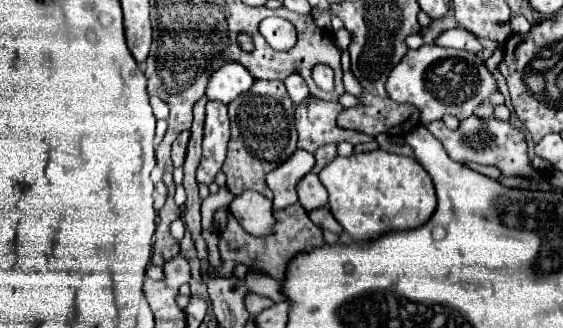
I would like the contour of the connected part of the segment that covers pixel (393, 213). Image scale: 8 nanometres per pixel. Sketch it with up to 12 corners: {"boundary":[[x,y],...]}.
{"boundary":[[386,151],[320,171],[354,241],[424,225],[430,175]]}

